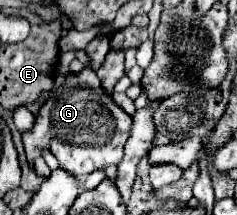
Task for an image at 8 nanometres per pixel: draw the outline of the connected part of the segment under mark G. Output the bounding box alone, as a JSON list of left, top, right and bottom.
[23,68,133,180]

